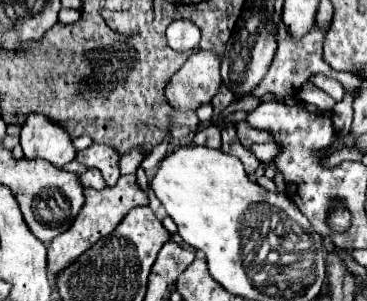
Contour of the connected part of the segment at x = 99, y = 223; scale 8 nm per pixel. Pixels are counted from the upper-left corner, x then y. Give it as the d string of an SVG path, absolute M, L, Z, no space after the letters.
M120 175L120 179L116 181L116 185L112 187L104 187L102 191L96 189L84 189L84 205L80 209L80 215L76 215L72 227L68 231L64 231L62 235L58 235L50 245L48 245L48 273L54 279L54 275L58 275L64 267L68 267L78 255L82 255L86 249L90 249L98 239L106 237L108 233L112 233L120 221L126 217L126 213L134 207L140 205L148 205L148 195L140 189L136 175Z

